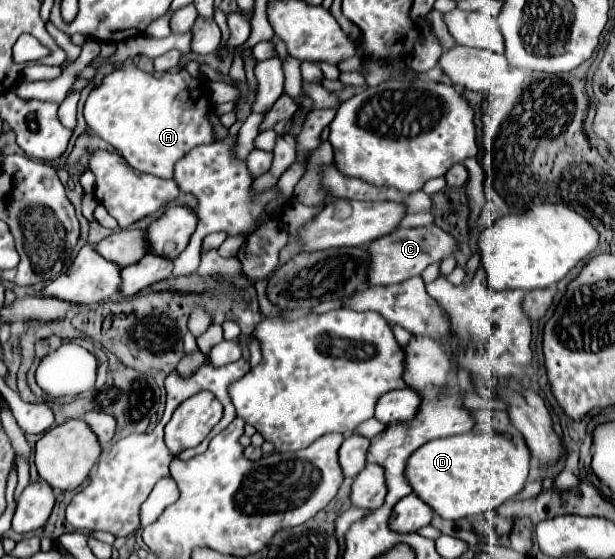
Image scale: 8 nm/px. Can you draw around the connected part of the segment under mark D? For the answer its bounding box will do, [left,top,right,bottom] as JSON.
[406,433,530,519]

